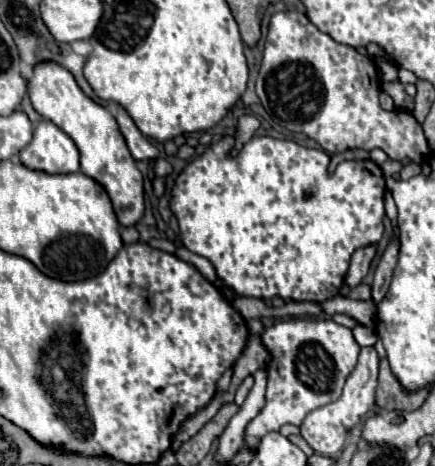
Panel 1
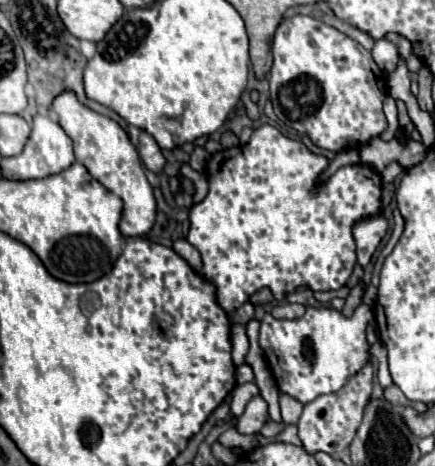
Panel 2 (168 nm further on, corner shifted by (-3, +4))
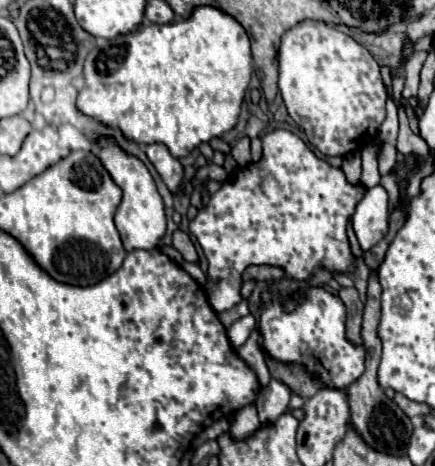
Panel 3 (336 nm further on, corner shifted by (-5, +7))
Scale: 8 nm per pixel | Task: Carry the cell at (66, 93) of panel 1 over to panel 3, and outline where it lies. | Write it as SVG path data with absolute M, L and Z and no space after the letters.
M100 139L98 147L100 147L100 153L98 153L100 161L104 163L108 173L112 175L114 183L124 193L122 201L116 209L114 221L116 221L116 227L120 231L120 237L122 237L122 243L124 243L126 251L154 249L166 233L166 215L164 215L162 197L156 189L156 183L154 183L150 171L146 169L146 165L140 159L124 153L112 139Z

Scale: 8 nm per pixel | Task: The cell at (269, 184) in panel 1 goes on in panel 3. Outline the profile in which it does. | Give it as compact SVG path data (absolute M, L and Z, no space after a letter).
M286 129L268 133L262 139L262 149L262 159L258 163L242 167L220 191L212 195L206 209L202 209L196 219L190 221L190 233L200 243L208 261L208 303L216 313L228 311L236 303L240 303L242 271L252 263L280 265L284 267L286 275L298 281L308 279L316 265L322 265L330 271L354 269L346 225L366 189L362 185L350 185L342 169L336 169L328 161L318 159L300 137Z

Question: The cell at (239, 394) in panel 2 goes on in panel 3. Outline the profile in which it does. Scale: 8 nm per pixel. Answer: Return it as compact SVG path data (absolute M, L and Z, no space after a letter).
M246 405L244 409L240 409L236 413L236 421L232 425L232 435L234 437L246 437L248 433L252 433L252 429L258 429L262 423L258 419L256 407L254 405Z

